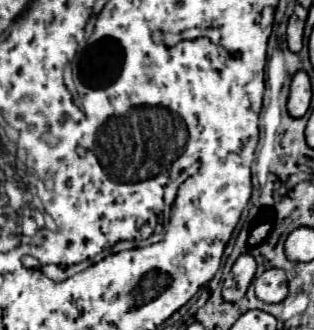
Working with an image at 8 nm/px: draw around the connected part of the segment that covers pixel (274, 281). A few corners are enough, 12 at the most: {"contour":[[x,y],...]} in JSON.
{"contour":[[267,269],[253,281],[265,303],[281,303],[287,295],[283,269]]}

